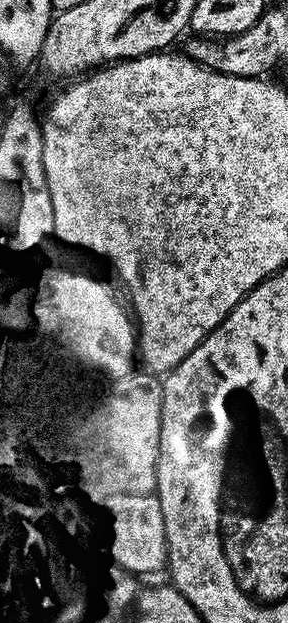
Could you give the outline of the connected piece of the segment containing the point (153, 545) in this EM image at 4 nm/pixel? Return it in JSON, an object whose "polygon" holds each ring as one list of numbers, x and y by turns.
{"polygon":[[156,494,129,497,121,505,109,519,109,555,113,558,112,566,128,571,134,577,157,575,161,570,164,572,171,552,161,502,157,500]]}

